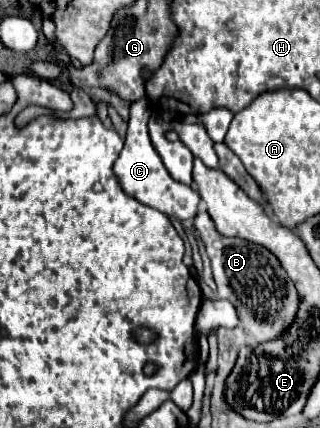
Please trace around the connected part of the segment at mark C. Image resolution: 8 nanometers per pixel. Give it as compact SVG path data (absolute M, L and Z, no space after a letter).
M143 97L135 103L131 103L131 115L129 115L129 127L127 127L127 135L125 135L125 147L119 155L119 159L115 161L115 175L121 183L121 187L125 189L125 193L129 193L131 197L135 197L137 201L169 215L169 217L177 217L177 219L193 219L199 211L199 203L201 197L195 189L191 189L189 185L183 185L179 181L175 181L167 169L163 169L163 161L159 161L159 155L155 153L149 133L147 133L147 123L151 117L151 103Z

